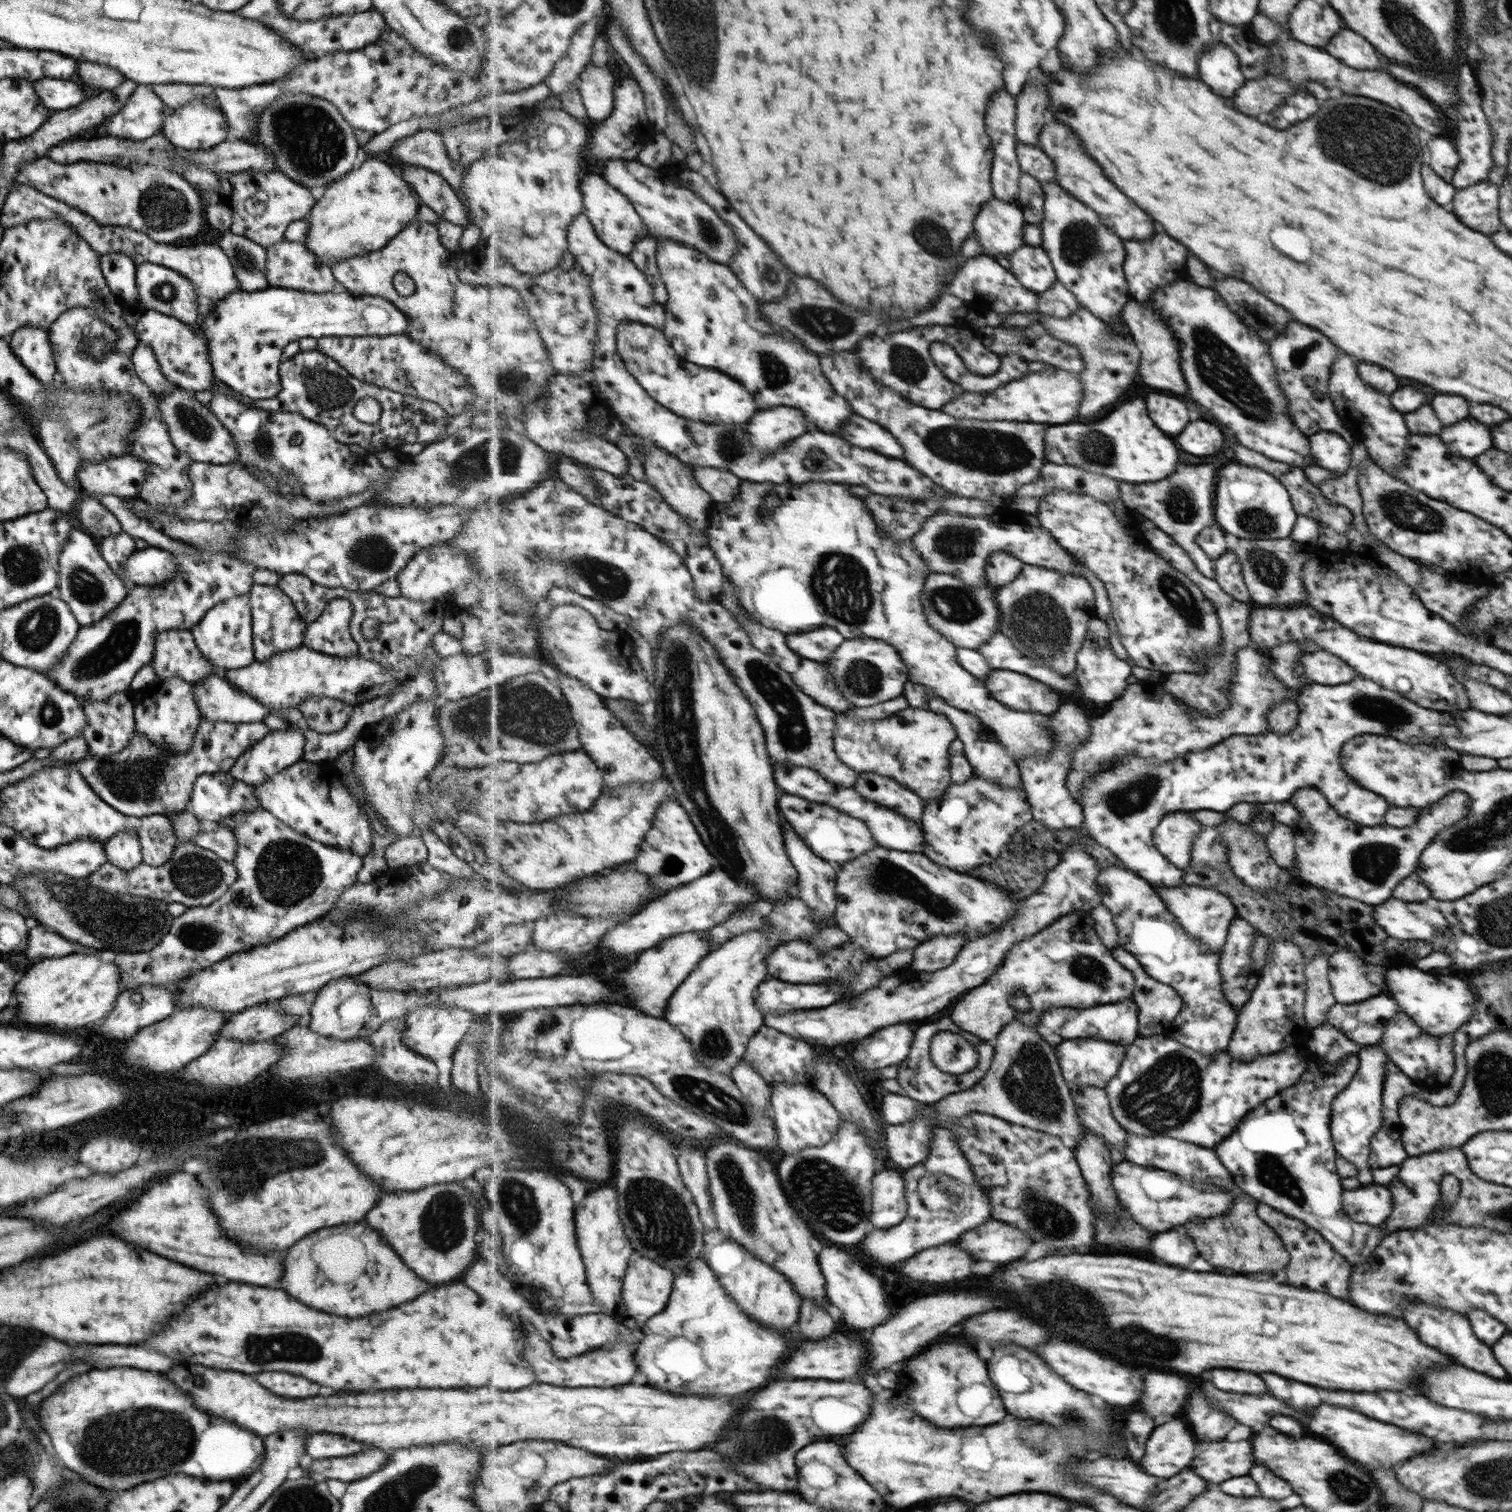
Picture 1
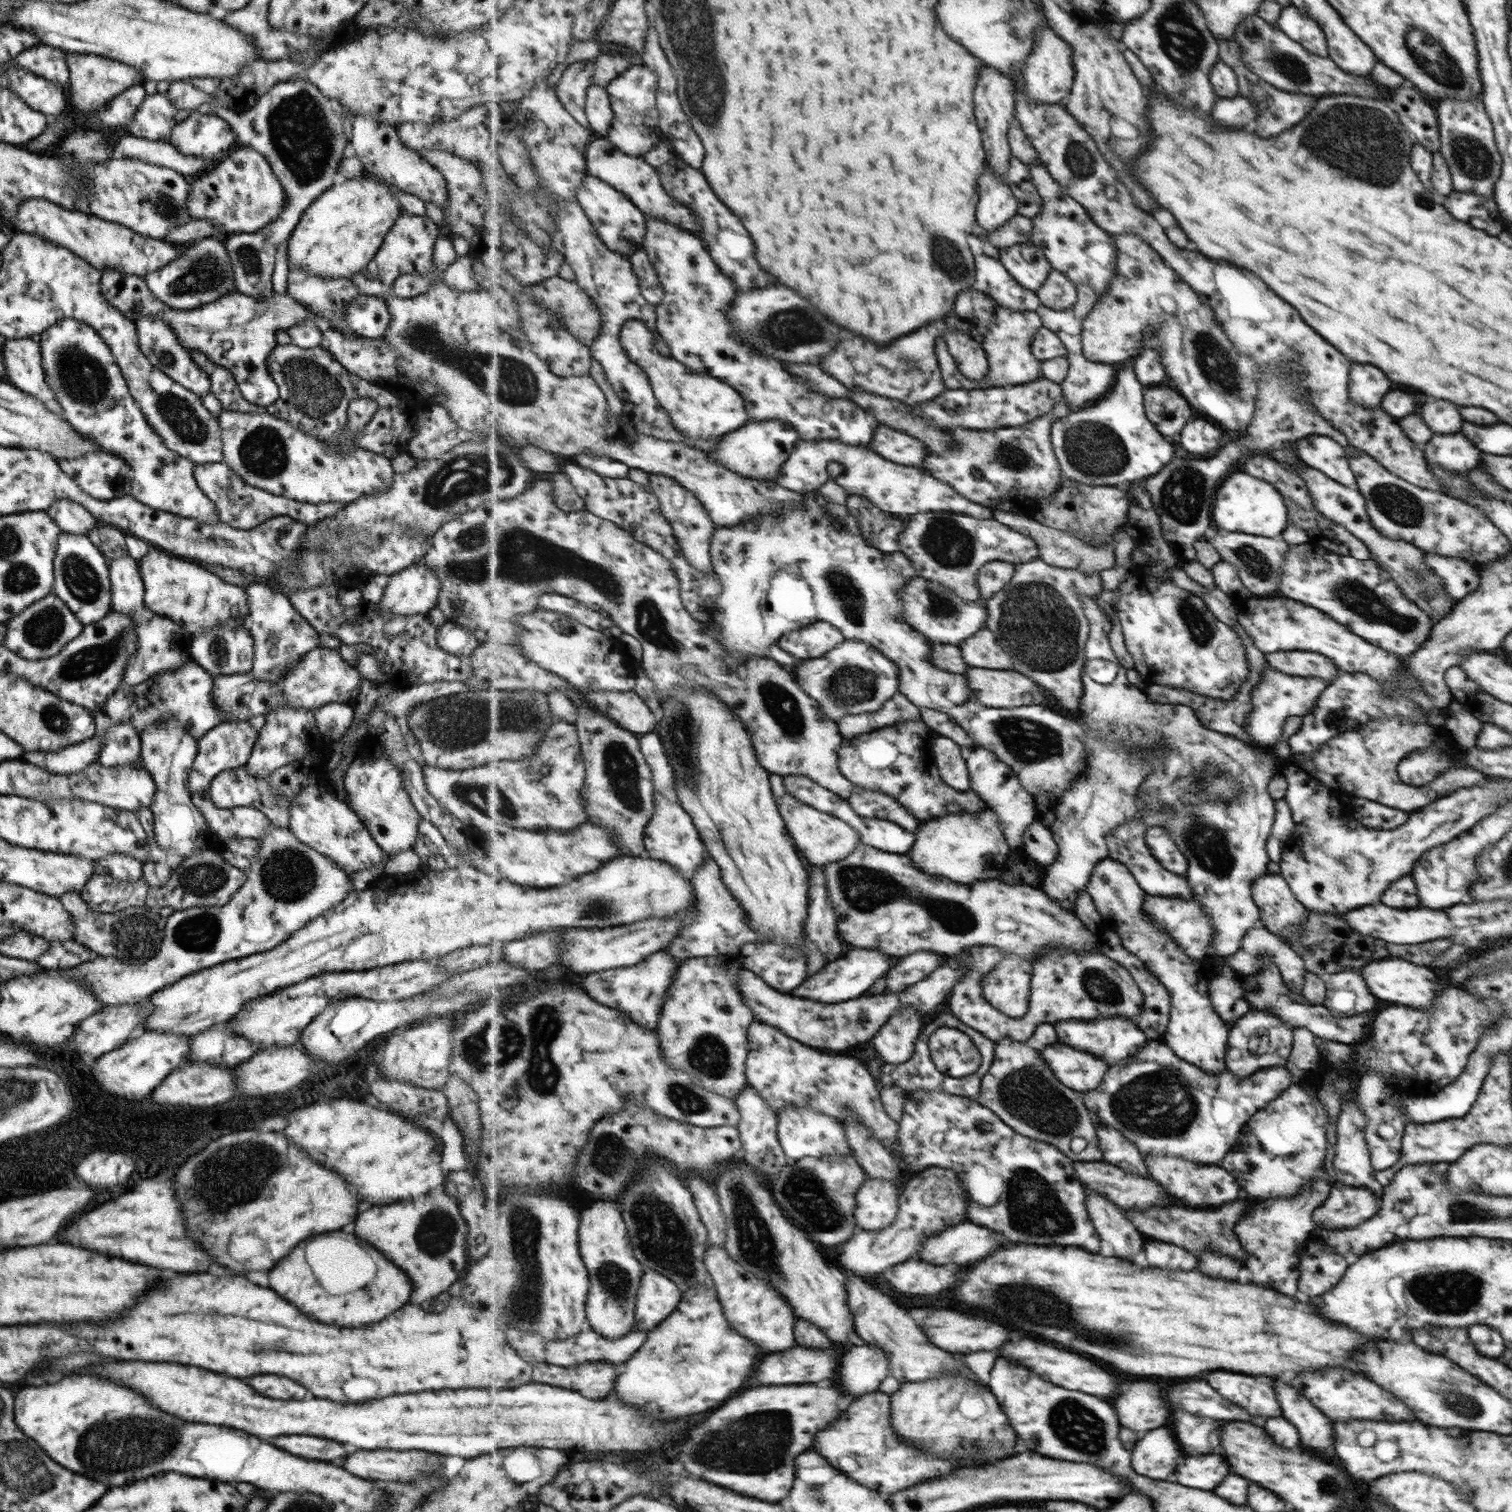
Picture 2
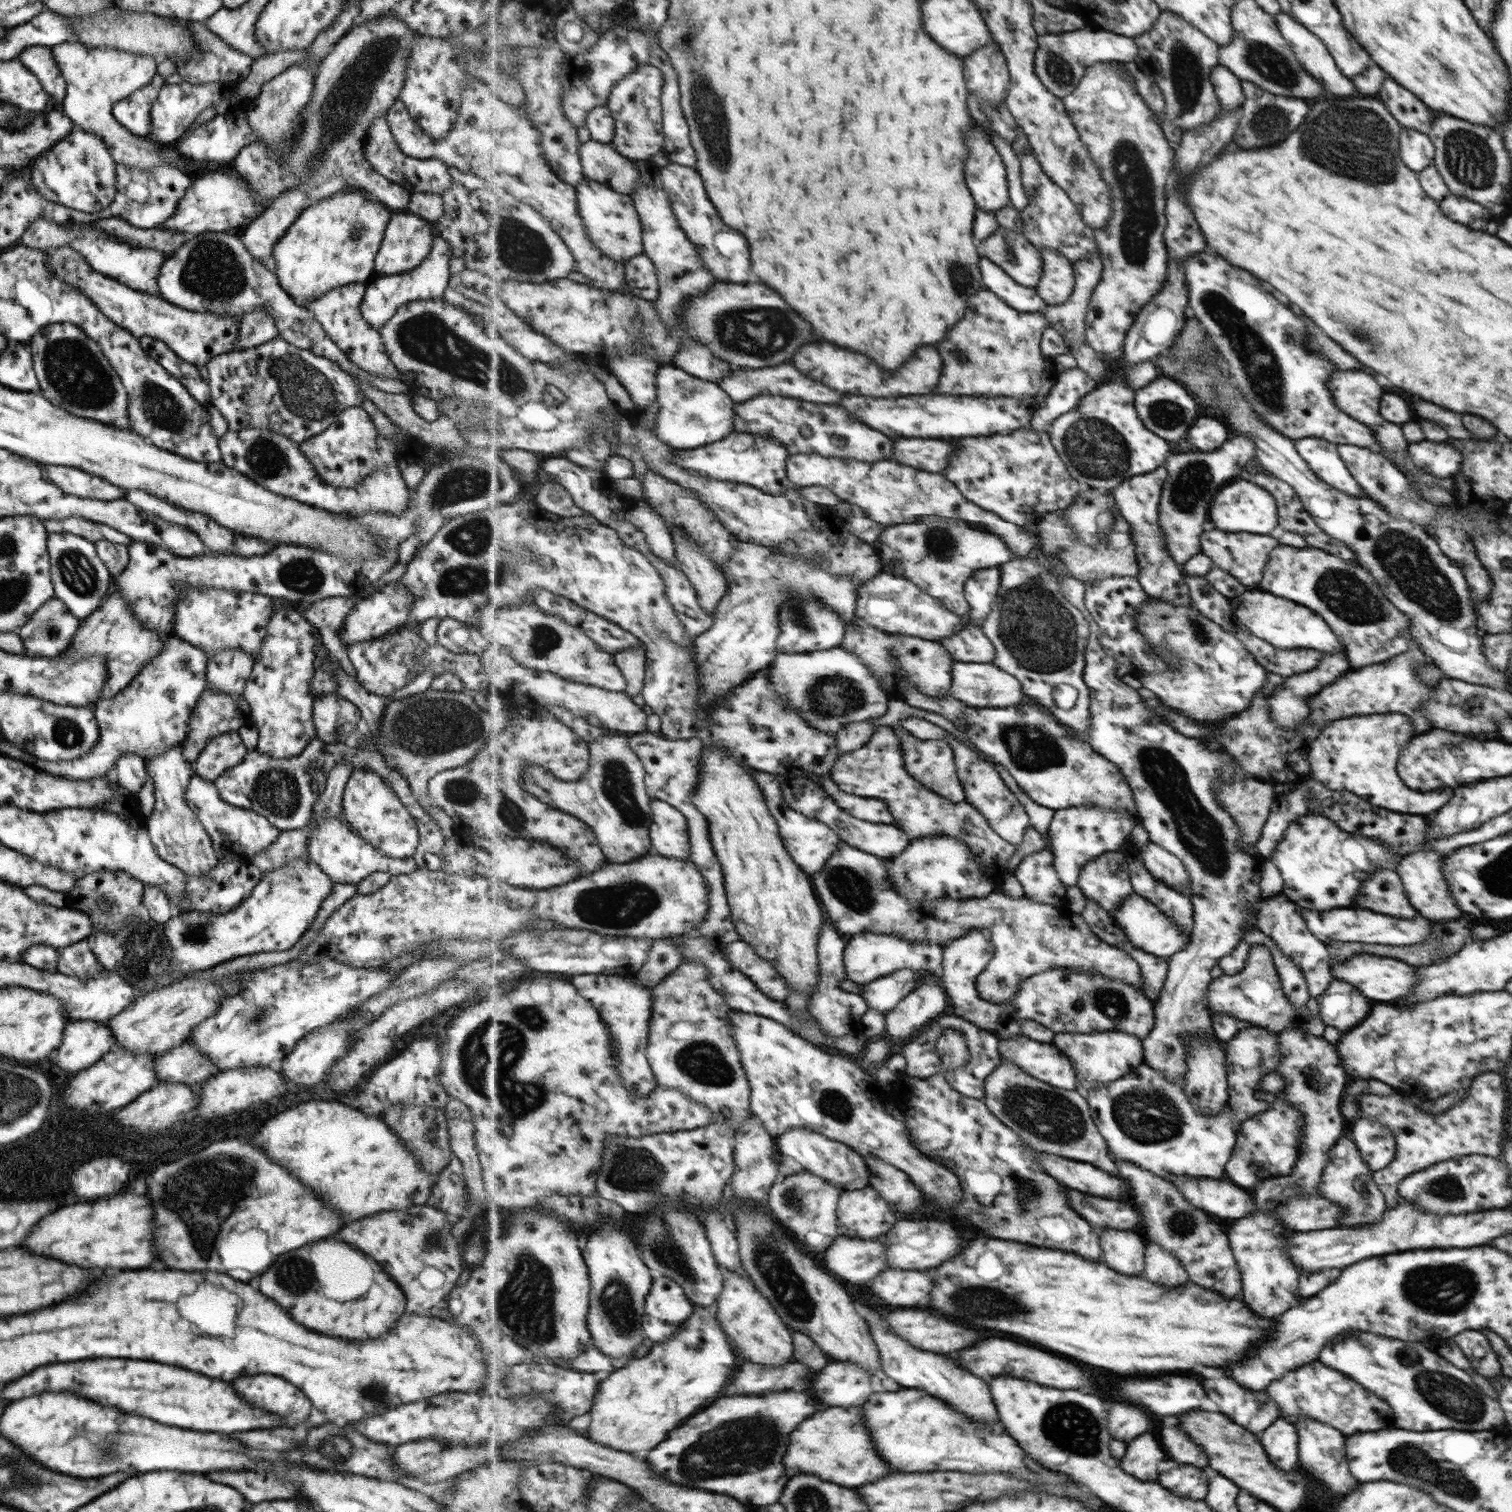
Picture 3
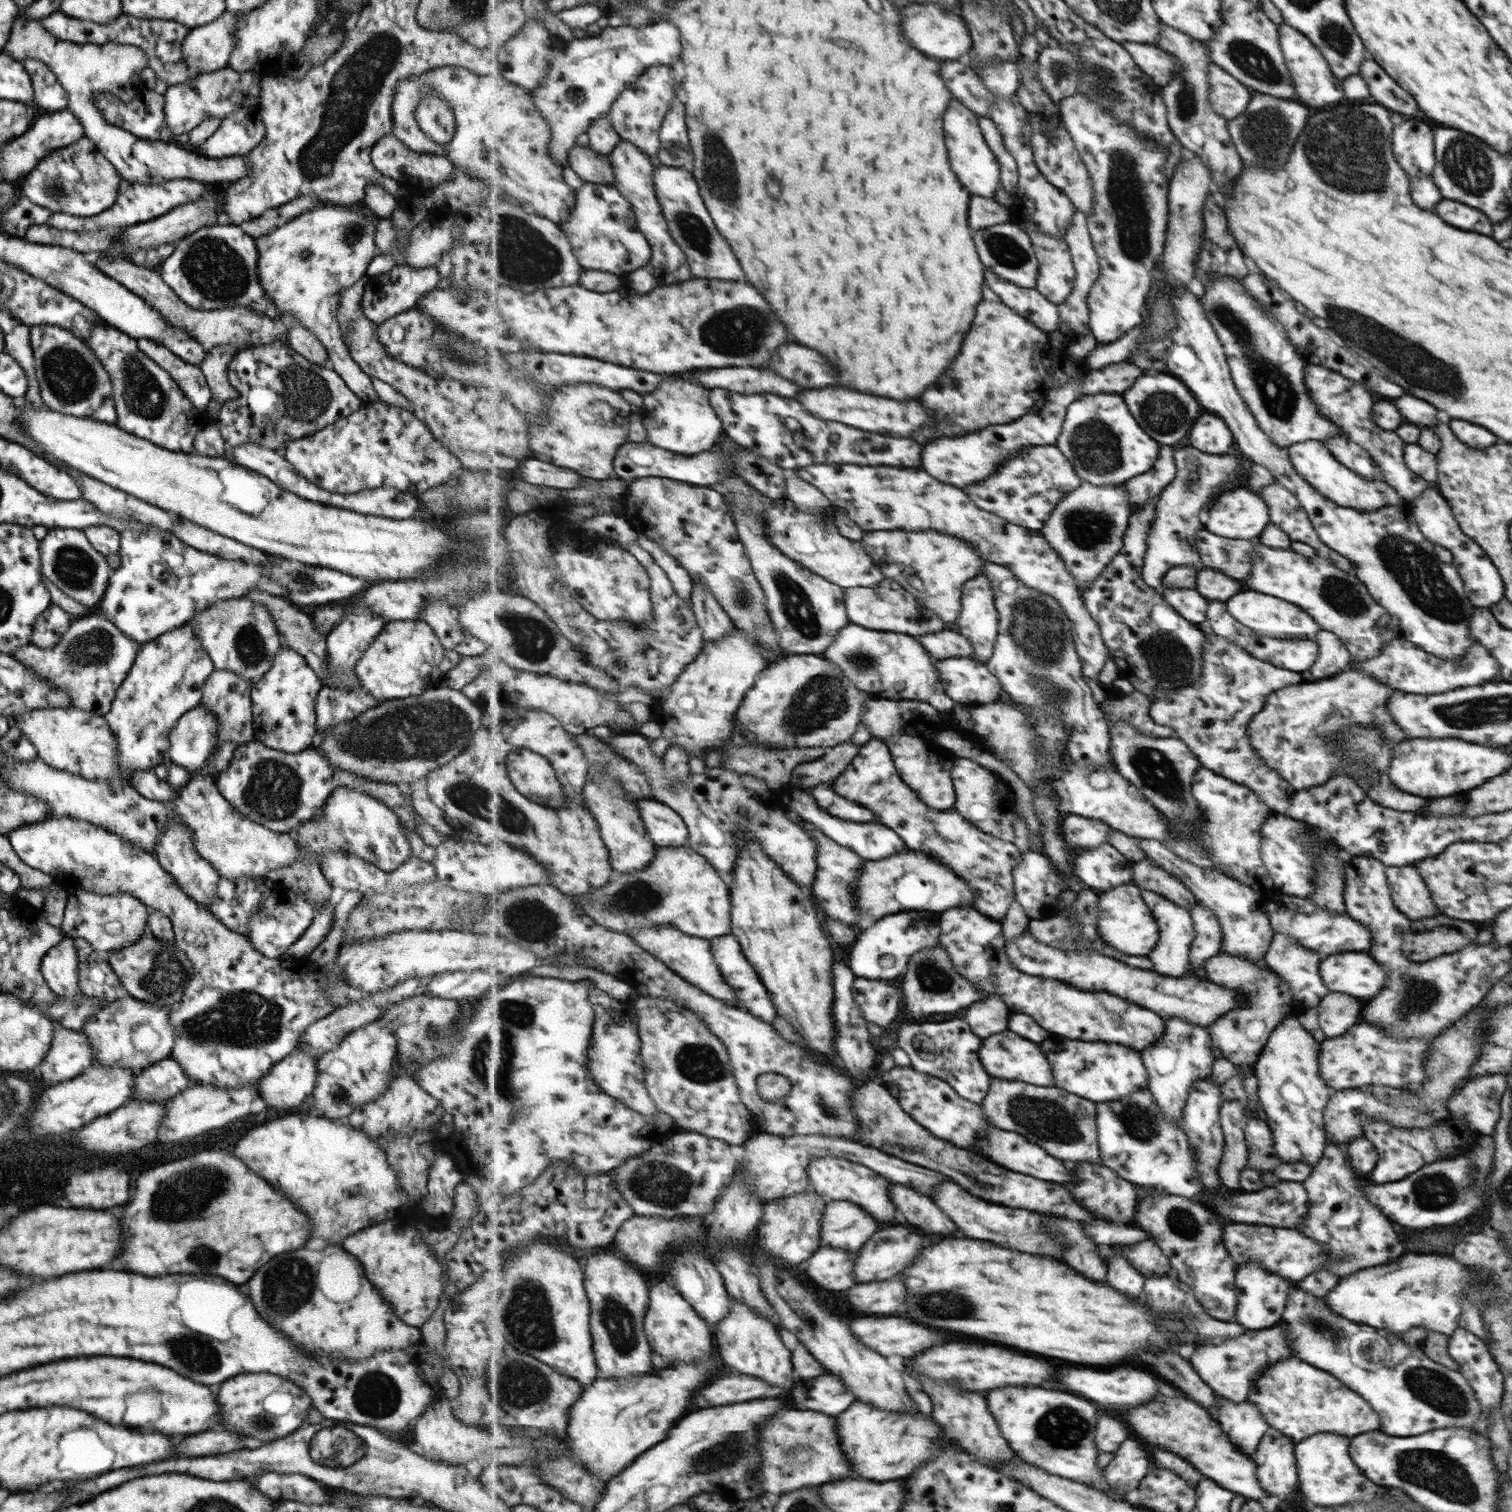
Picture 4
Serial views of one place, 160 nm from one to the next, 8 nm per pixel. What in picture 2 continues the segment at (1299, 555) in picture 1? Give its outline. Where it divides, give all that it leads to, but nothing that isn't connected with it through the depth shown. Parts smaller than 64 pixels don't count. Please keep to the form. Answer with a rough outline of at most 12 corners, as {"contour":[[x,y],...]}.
{"contour":[[1215,529],[1206,541],[1251,596],[1280,596],[1280,536]]}

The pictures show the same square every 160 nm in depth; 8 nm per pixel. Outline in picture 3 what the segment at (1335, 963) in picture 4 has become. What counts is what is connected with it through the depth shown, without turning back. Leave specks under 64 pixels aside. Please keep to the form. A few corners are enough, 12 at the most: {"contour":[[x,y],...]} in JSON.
{"contour":[[1355,954],[1329,967],[1365,998],[1383,1004],[1411,993],[1399,959]]}

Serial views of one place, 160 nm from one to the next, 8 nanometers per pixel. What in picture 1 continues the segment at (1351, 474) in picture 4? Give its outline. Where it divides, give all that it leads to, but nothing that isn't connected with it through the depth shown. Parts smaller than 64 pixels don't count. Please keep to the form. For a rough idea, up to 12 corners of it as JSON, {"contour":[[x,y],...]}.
{"contour":[[1328,431],[1313,434],[1313,463],[1343,475],[1351,444]]}

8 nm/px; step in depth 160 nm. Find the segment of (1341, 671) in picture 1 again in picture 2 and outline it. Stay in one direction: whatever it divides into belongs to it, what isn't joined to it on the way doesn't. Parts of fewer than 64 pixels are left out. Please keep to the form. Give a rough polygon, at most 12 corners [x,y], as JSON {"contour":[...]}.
{"contour":[[1315,652],[1264,653],[1269,667],[1289,676],[1333,682],[1341,672]]}

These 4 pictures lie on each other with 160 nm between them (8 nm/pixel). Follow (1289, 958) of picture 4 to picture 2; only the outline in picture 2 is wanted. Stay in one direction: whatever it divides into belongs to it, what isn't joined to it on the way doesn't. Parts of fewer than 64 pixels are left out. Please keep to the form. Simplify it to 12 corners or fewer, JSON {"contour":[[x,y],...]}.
{"contour":[[1281,875],[1252,883],[1263,929],[1297,938],[1307,911]]}

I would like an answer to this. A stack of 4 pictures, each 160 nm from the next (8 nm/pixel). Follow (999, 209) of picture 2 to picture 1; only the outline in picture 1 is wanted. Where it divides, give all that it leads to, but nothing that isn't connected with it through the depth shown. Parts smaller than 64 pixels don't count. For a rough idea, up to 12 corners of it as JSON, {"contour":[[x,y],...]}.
{"contour":[[994,197],[979,211],[975,236],[985,254],[1011,258],[1027,245],[1017,203]]}

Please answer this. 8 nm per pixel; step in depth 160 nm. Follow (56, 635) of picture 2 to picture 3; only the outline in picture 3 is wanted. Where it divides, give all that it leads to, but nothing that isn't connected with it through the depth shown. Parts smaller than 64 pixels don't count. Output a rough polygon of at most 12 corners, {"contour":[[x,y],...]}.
{"contour":[[54,596],[16,631],[29,657],[55,657],[78,622]]}

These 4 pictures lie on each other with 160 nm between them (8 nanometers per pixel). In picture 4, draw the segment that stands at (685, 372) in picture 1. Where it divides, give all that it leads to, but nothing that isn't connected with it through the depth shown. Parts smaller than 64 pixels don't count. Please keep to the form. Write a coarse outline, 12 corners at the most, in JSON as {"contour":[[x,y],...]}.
{"contour":[[672,375],[646,393],[647,440],[675,454],[712,450],[725,424],[709,388]]}

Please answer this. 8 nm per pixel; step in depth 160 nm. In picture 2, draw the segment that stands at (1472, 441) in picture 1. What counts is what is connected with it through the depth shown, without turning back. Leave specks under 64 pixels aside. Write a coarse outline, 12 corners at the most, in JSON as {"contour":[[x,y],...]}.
{"contour":[[1461,434],[1433,435],[1422,446],[1427,465],[1465,473],[1480,450]]}

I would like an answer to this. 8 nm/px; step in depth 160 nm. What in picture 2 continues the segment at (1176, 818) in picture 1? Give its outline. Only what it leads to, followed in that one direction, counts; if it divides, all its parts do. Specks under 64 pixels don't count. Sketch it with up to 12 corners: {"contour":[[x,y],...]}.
{"contour":[[1163,827],[1147,830],[1148,845],[1165,870],[1184,876],[1187,861]]}

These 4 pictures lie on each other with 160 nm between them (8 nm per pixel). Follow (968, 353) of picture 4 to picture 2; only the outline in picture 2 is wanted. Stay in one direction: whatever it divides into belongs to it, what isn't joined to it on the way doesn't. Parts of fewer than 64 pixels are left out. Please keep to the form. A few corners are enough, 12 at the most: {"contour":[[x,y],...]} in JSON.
{"contour":[[977,289],[947,318],[988,354],[990,371],[965,376],[943,337],[939,367],[953,390],[1027,385],[1044,376],[1032,351],[1044,326]]}

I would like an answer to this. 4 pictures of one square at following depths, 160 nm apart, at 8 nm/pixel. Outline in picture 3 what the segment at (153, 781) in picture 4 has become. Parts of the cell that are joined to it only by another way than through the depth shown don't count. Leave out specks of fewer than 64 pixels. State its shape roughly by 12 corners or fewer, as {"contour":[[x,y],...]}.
{"contour":[[118,756],[111,778],[136,796],[148,778],[146,762]]}

